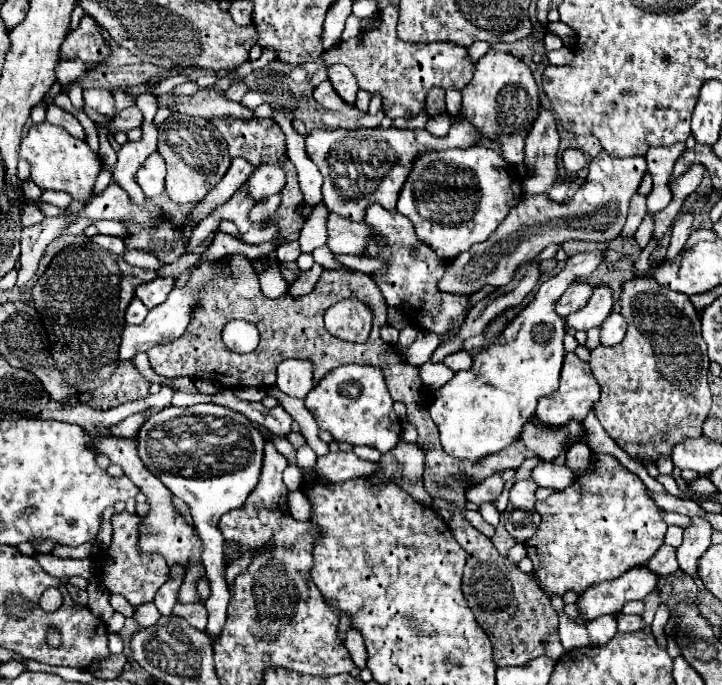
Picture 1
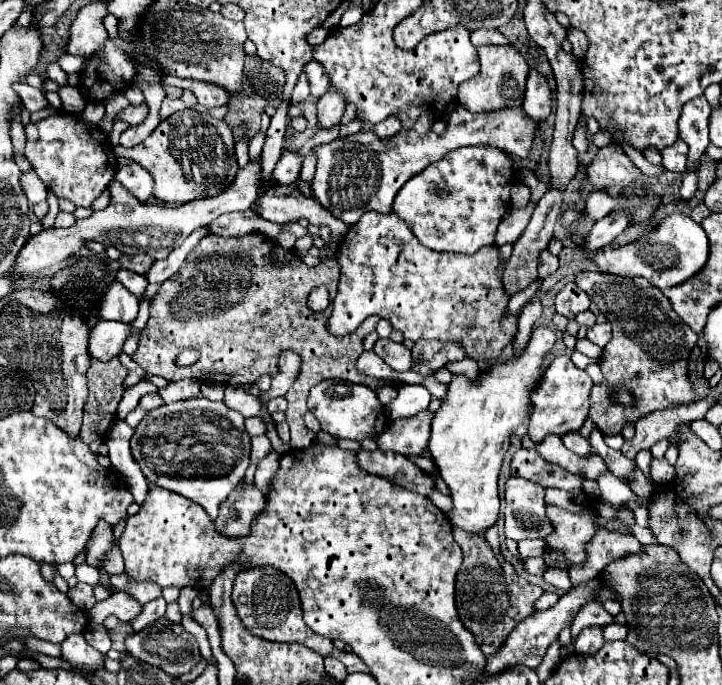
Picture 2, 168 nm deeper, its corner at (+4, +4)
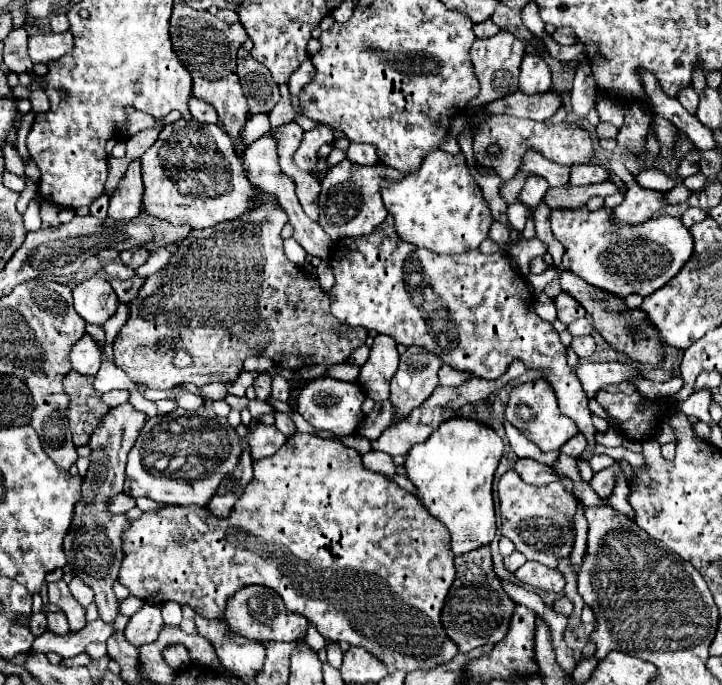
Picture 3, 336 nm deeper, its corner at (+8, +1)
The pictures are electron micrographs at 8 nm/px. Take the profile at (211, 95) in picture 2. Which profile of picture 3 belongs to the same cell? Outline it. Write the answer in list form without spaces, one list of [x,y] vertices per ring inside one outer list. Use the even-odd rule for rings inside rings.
[[[190,97],[188,101],[188,107],[190,107],[190,113],[196,121],[200,123],[218,123],[218,113],[214,111],[214,107],[198,97]]]

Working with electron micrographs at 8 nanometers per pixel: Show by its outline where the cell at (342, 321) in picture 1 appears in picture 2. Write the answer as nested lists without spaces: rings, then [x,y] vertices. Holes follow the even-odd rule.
[[[366,212],[358,224],[354,224],[352,228],[348,228],[348,234],[340,240],[338,244],[338,250],[336,250],[336,260],[340,264],[340,280],[338,280],[338,294],[334,298],[334,310],[332,310],[332,316],[328,320],[328,328],[332,334],[336,336],[342,336],[342,334],[350,334],[358,328],[360,322],[364,322],[368,316],[376,314],[384,320],[388,320],[392,324],[394,330],[402,332],[402,336],[406,340],[420,340],[420,338],[428,338],[428,340],[440,340],[440,342],[448,342],[448,340],[456,340],[462,348],[464,348],[464,354],[472,360],[484,360],[484,362],[490,362],[490,360],[496,360],[502,350],[508,346],[508,342],[512,340],[512,336],[516,336],[518,332],[518,316],[516,314],[506,314],[506,308],[508,308],[508,300],[510,296],[504,292],[504,286],[502,286],[502,270],[504,266],[500,264],[500,252],[498,252],[498,246],[488,246],[488,248],[480,248],[480,252],[472,254],[472,256],[460,256],[460,254],[442,254],[442,252],[432,252],[430,248],[424,248],[416,236],[412,236],[412,230],[404,224],[404,220],[400,220],[394,212],[390,214],[376,214],[376,212]]]

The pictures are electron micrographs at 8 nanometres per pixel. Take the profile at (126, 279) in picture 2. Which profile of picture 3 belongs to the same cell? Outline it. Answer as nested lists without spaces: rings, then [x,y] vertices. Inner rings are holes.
[[[112,261],[106,265],[106,273],[112,277],[112,279],[132,279],[134,277],[134,271],[130,267],[126,267],[124,263],[120,261]]]

